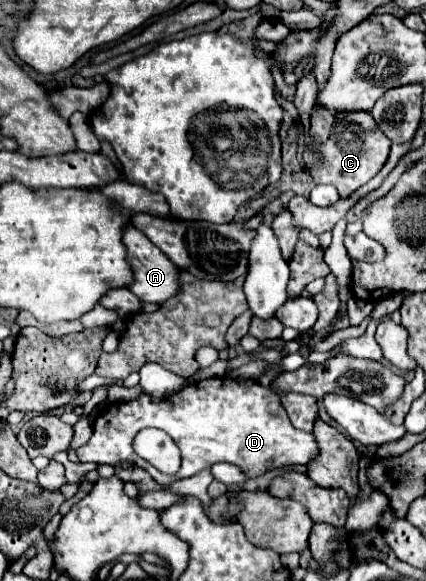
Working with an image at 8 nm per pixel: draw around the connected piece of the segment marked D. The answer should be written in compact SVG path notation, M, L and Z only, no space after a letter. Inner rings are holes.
M204 379L198 385L186 385L181 391L171 395L169 399L170 401L152 403L150 395L144 393L136 401L120 401L120 403L112 403L112 405L104 407L94 421L94 433L92 433L90 441L76 449L78 459L82 463L94 461L94 463L100 463L100 465L104 465L104 463L114 465L114 463L120 463L120 461L130 461L130 463L146 469L160 485L170 485L178 479L192 477L194 473L202 471L202 469L210 469L214 463L220 463L220 461L236 465L240 471L244 471L244 475L248 479L254 479L254 477L260 477L260 475L264 475L266 471L272 471L272 469L286 469L286 467L294 467L294 465L306 467L310 461L314 461L318 457L320 447L318 447L314 433L306 433L306 431L292 427L282 403L280 403L280 397L274 391L262 387L258 381L252 381L252 379L246 379L246 381ZM144 427L156 427L156 429L166 431L174 439L174 443L180 447L182 467L176 475L160 473L156 467L152 467L148 461L140 459L134 453L132 439Z

